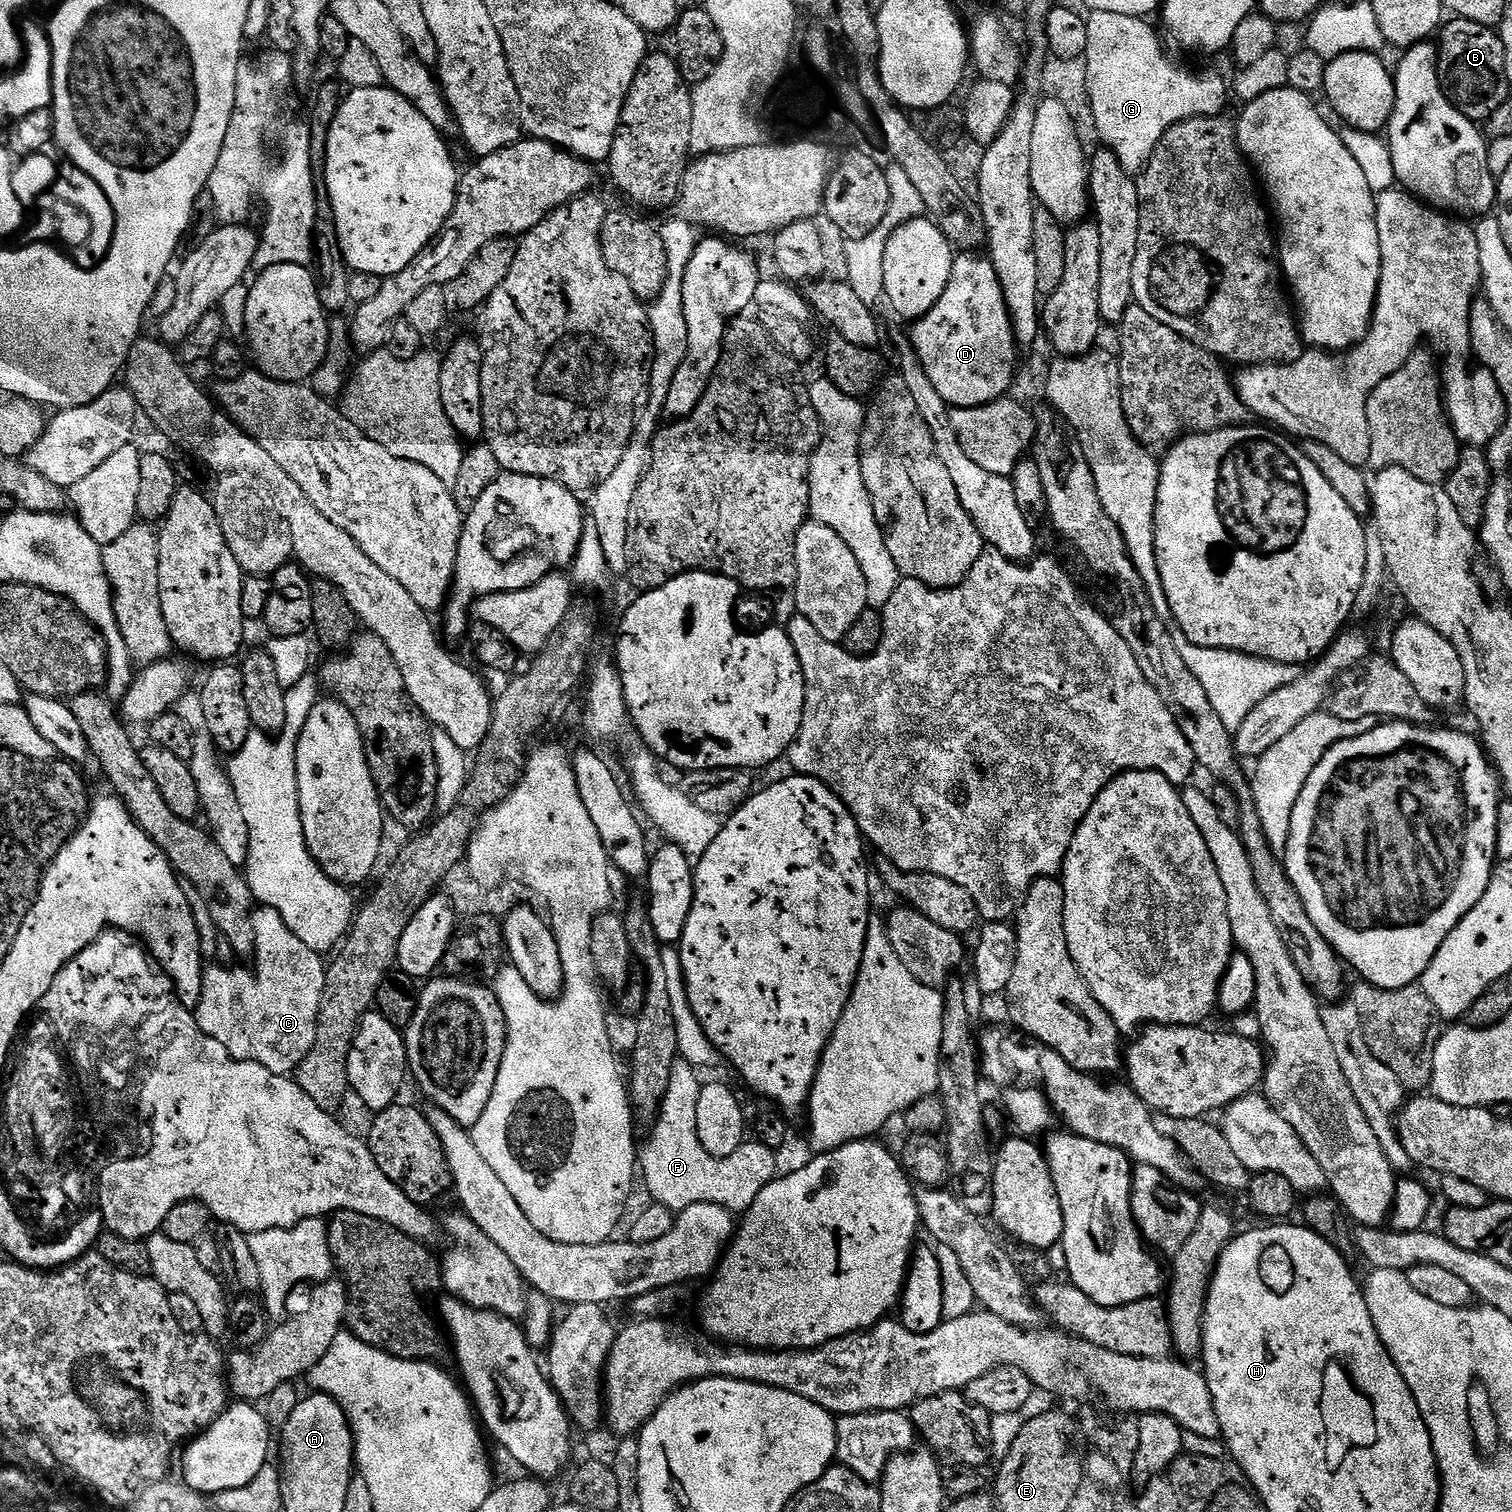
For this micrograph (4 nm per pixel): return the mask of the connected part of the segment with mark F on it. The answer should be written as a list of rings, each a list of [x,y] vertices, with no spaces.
[[[677,1062],[673,1066],[672,1073],[670,1074],[669,1086],[666,1089],[664,1100],[660,1104],[660,1108],[658,1113],[656,1113],[654,1117],[654,1123],[656,1125],[652,1128],[652,1133],[648,1136],[648,1141],[643,1141],[642,1147],[638,1152],[638,1168],[642,1173],[642,1180],[644,1176],[644,1184],[648,1187],[648,1192],[652,1195],[651,1199],[655,1201],[655,1203],[661,1204],[662,1206],[666,1206],[670,1209],[673,1214],[681,1212],[682,1210],[686,1210],[690,1206],[694,1206],[698,1202],[710,1202],[711,1204],[717,1204],[718,1206],[722,1206],[726,1209],[727,1212],[733,1214],[743,1214],[747,1212],[748,1208],[754,1202],[754,1198],[758,1198],[758,1194],[762,1194],[762,1190],[768,1183],[772,1180],[775,1180],[778,1175],[778,1169],[776,1169],[776,1157],[777,1153],[768,1149],[766,1146],[757,1143],[755,1145],[756,1149],[756,1164],[732,1164],[736,1162],[725,1162],[723,1160],[715,1160],[713,1156],[710,1154],[706,1154],[706,1150],[702,1150],[702,1142],[698,1142],[698,1094],[700,1093],[700,1089],[702,1087],[702,1079],[700,1080],[701,1073],[697,1071],[696,1068],[692,1067],[688,1063],[685,1062]]]

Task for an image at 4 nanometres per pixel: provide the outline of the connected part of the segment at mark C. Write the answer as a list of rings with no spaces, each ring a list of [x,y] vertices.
[[[261,907],[255,913],[260,980],[248,968],[205,967],[202,994],[194,1010],[201,1033],[214,1038],[238,1060],[260,1063],[274,1075],[288,1076],[310,1054],[326,986],[326,960],[282,922],[282,914]]]

